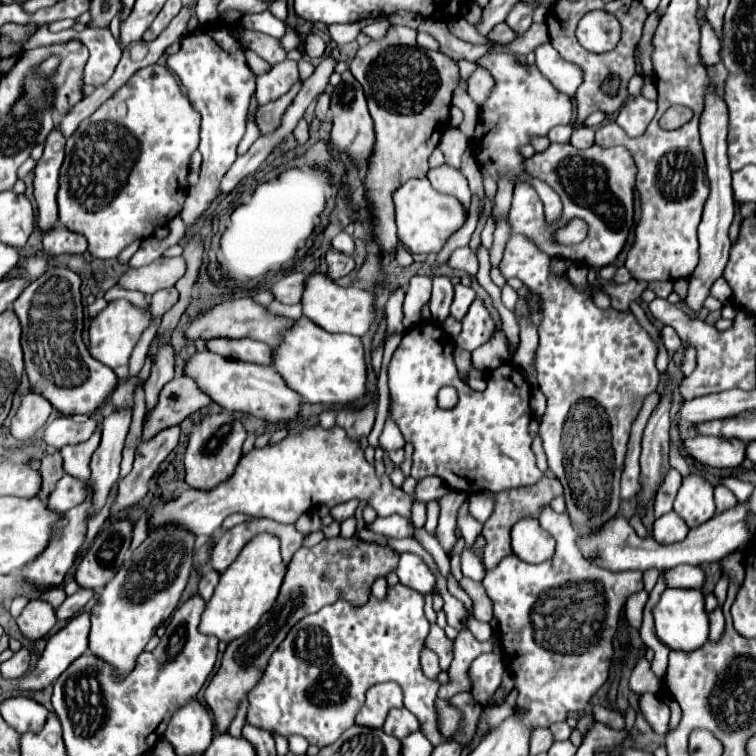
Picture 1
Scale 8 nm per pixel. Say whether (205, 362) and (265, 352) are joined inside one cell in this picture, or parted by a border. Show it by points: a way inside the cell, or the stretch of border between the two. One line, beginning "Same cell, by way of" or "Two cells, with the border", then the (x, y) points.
Two cells, with the border (207, 350), (211, 353), (221, 355), (221, 357), (226, 357), (227, 359), (246, 361), (249, 363), (256, 363), (259, 365), (272, 365)

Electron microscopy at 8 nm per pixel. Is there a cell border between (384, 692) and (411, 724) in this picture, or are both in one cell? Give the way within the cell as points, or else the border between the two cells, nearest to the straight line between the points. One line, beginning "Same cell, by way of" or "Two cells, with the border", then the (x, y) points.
Two cells, with the border (382, 728), (386, 716), (389, 714), (389, 711), (391, 709), (401, 708), (403, 706)

